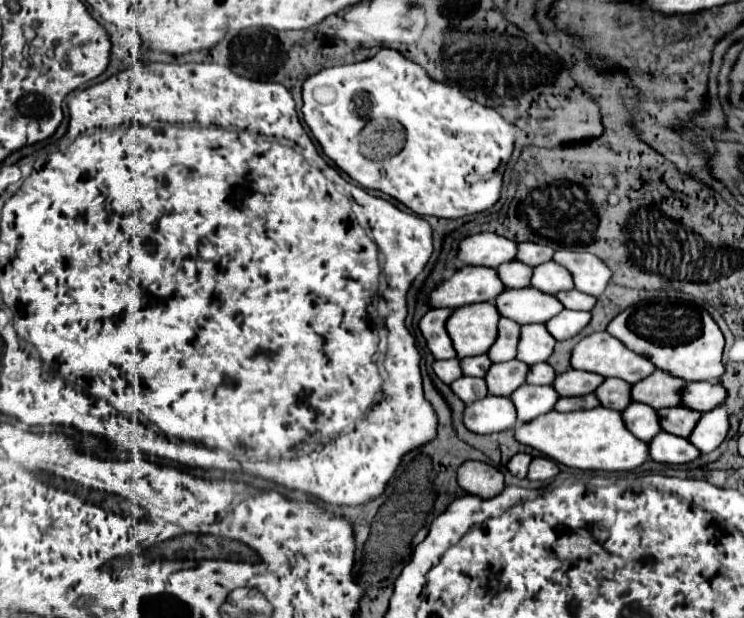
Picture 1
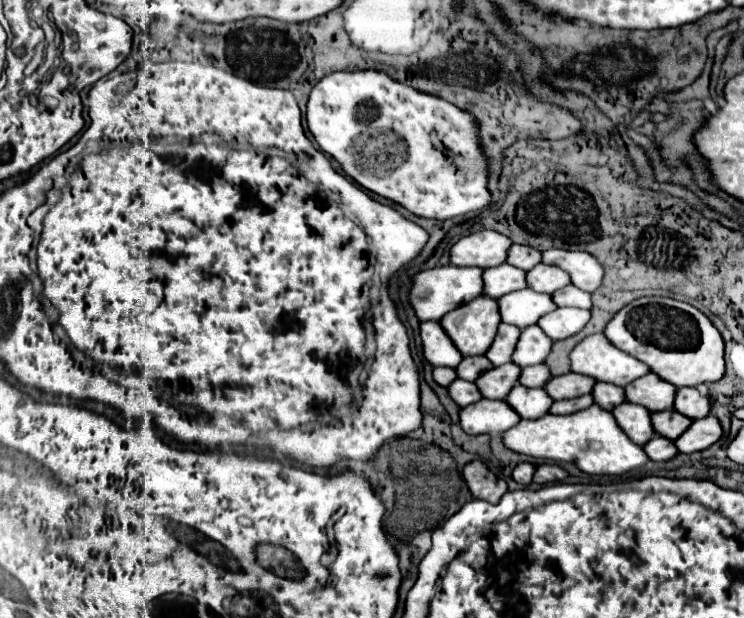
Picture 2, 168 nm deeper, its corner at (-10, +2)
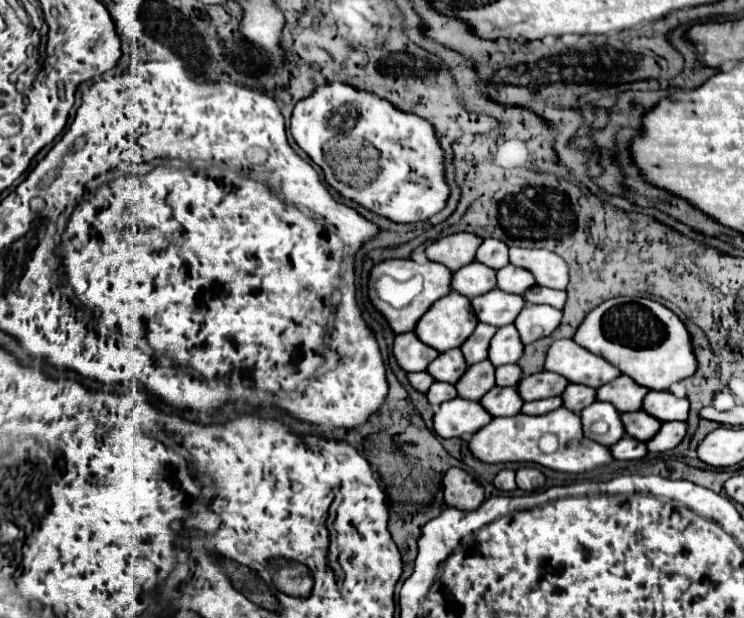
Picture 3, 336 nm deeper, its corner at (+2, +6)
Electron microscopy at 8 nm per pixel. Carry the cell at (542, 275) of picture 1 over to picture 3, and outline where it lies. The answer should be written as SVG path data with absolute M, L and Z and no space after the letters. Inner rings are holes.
M508 264L498 270L498 286L500 286L500 290L506 290L512 294L522 294L528 288L536 286L536 278L532 276L532 272L526 272L520 266Z

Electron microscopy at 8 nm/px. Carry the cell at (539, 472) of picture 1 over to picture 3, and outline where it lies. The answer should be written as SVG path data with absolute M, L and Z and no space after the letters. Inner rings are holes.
M526 466L516 472L516 484L518 484L518 488L522 488L526 492L540 490L544 486L544 482L546 482L546 476L538 468Z

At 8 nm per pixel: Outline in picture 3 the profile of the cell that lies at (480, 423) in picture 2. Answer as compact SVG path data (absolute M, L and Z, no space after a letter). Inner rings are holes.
M454 398L440 406L434 414L434 430L442 438L458 438L462 434L474 434L486 424L490 424L492 416L480 402Z

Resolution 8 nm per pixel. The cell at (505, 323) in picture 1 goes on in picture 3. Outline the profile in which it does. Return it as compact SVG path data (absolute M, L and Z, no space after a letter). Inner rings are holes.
M478 324L474 334L460 346L464 358L468 364L476 364L484 358L488 358L488 348L490 348L490 340L496 334L496 328L490 324Z

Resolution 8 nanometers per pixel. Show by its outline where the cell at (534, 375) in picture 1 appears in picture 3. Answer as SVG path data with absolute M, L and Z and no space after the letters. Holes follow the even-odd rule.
M518 364L496 368L496 386L518 386L520 380L522 380L522 368L518 368Z

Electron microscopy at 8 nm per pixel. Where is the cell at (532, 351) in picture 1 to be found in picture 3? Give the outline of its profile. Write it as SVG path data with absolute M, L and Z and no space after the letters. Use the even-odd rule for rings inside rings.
M514 324L502 326L496 336L492 338L490 350L488 350L488 360L494 366L502 366L502 364L514 364L522 358L524 354L524 344L520 340L520 334L516 330Z

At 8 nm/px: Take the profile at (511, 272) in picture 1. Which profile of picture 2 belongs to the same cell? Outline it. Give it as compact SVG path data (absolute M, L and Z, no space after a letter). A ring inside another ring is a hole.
M500 264L496 268L484 270L482 280L484 280L484 294L494 300L498 300L500 296L504 296L512 290L526 288L524 270L514 268L510 264Z

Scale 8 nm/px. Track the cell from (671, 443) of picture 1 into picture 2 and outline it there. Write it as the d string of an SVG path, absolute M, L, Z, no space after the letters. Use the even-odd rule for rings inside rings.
M654 436L652 440L648 440L648 444L644 444L644 452L654 462L670 460L670 458L674 458L678 454L674 442L672 440L666 440L662 436Z

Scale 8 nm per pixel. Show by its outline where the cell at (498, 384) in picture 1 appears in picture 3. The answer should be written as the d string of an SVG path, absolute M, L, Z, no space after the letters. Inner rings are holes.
M482 360L478 364L468 366L464 376L456 382L458 396L466 400L480 400L496 384L494 372L496 366L490 360Z

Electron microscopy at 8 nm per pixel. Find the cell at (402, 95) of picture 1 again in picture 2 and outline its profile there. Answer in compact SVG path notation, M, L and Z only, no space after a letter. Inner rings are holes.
M332 72L332 74L324 76L312 88L306 120L308 120L308 128L310 128L312 136L316 138L318 146L324 152L328 152L344 168L344 172L348 176L352 176L362 188L366 188L390 202L400 204L414 216L448 220L448 218L454 218L454 216L460 216L460 214L466 214L472 210L486 208L490 204L486 160L482 158L480 146L476 142L478 140L476 132L474 132L476 124L472 124L472 118L466 112L462 112L460 108L456 108L454 104L450 104L442 98L436 98L436 96L418 92L410 86L398 84L384 72ZM432 132L436 134L436 138L442 142L442 146L448 152L464 158L468 162L468 166L462 170L456 170L452 166L452 160L432 146L432 138L430 138Z

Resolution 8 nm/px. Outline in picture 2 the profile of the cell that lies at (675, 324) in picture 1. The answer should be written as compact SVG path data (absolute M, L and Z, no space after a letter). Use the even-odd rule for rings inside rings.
M660 296L632 300L606 324L604 336L676 388L700 386L724 376L724 340L720 332L698 308L686 302Z

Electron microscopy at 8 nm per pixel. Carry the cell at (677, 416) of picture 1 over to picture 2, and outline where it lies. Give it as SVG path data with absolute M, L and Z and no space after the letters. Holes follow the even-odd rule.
M664 410L664 412L652 414L654 432L658 432L660 436L664 436L668 440L676 440L690 424L692 424L692 420L678 414L676 410Z

